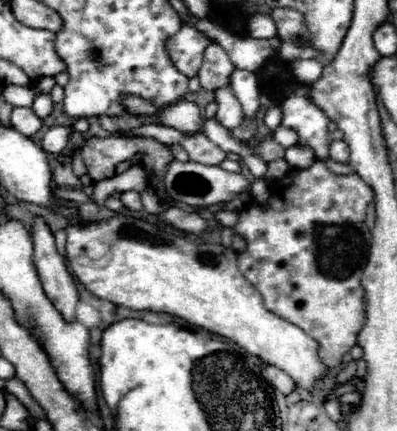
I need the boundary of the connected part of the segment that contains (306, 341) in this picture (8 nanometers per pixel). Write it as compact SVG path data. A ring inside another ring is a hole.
M116 215L114 219L102 223L70 223L66 231L66 259L70 263L70 271L96 297L136 311L148 309L170 313L188 321L190 325L202 327L214 335L222 335L248 353L260 357L264 363L282 369L296 381L296 385L306 391L312 391L316 383L328 375L326 363L318 357L318 343L300 327L264 307L256 287L238 271L236 253L232 249L214 243L194 243L184 235L178 235L178 231L174 229L168 231L168 227L158 227L158 223L142 221L128 215Z

